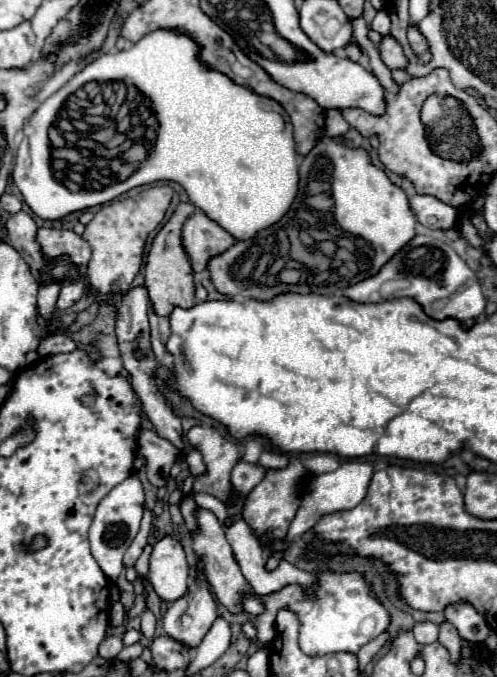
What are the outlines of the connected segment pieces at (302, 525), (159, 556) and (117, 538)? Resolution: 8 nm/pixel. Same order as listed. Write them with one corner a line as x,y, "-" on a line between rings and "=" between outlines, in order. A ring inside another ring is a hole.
346,461
332,473
316,475
312,485
310,485
308,495
302,499
302,505
300,505
300,509
298,509
298,513
296,513
296,517
294,517
294,521
290,525
288,535
286,535
284,541
290,545
296,537
300,537
306,531
310,531
318,523
318,519
322,515
356,507
366,495
366,489
368,489
368,483
372,479
372,473
374,473
374,465
368,463
368,461
=
164,535
150,555
150,583
164,601
174,601
188,591
188,563
180,541
=
130,475
126,481
122,481
120,485
116,485
98,505
96,513
94,513
94,521
90,527
90,547
92,547
92,555
98,561
100,569
104,571
104,575
112,581
118,579
120,571
124,569
122,557
126,553
126,549
130,547
132,539
138,533
138,525
142,519
142,507
144,507
144,491
142,491
142,483
136,475

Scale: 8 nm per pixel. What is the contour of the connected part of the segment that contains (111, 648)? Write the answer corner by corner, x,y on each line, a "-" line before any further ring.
108,637
104,639
104,643
100,645
100,657
106,657
106,659
114,659
118,657
118,653
122,651
122,639
120,637

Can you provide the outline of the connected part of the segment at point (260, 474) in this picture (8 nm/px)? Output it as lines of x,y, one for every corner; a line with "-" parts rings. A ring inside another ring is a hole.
240,459
232,469
232,485
236,495
244,497
250,489
254,489
264,479
264,475
266,475
266,469
262,465

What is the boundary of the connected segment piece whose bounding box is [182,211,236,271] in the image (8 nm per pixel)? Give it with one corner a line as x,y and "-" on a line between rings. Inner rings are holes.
196,211
182,227
182,243
184,251
188,251
192,269
204,271
208,259
232,247
236,239
228,231
224,231
216,221
208,219
202,211

